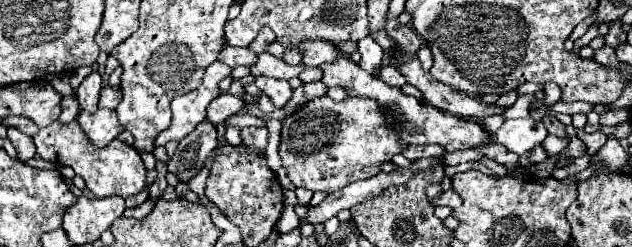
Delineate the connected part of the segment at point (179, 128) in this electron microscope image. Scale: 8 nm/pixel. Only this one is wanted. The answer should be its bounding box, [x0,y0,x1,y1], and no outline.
[155,62,231,145]

